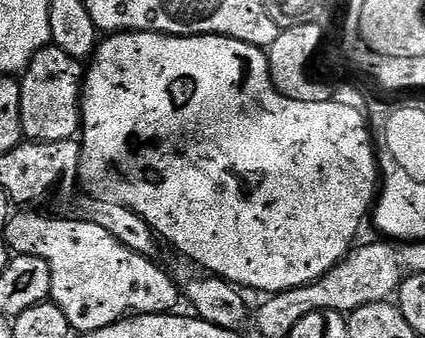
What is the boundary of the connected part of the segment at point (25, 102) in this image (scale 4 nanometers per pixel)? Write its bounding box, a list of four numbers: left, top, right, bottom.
[19,45,83,142]

